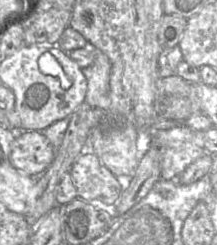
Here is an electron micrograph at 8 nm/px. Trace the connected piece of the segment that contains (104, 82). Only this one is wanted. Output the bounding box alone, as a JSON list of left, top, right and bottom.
[81,41,111,109]

